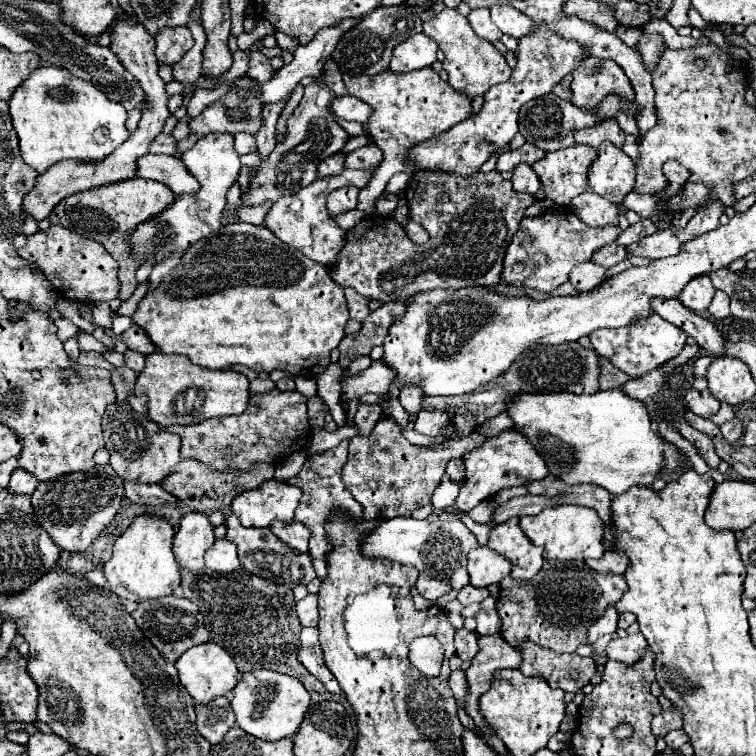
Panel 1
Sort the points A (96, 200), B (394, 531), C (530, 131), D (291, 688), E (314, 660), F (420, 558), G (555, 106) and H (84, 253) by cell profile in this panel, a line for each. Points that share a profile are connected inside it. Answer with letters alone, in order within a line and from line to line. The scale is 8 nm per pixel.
A
B F
C G
D
E
H

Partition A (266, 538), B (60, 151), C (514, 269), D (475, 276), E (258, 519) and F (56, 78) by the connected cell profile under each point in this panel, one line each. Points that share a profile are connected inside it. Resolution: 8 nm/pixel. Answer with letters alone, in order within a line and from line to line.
A
B F
C
D
E

